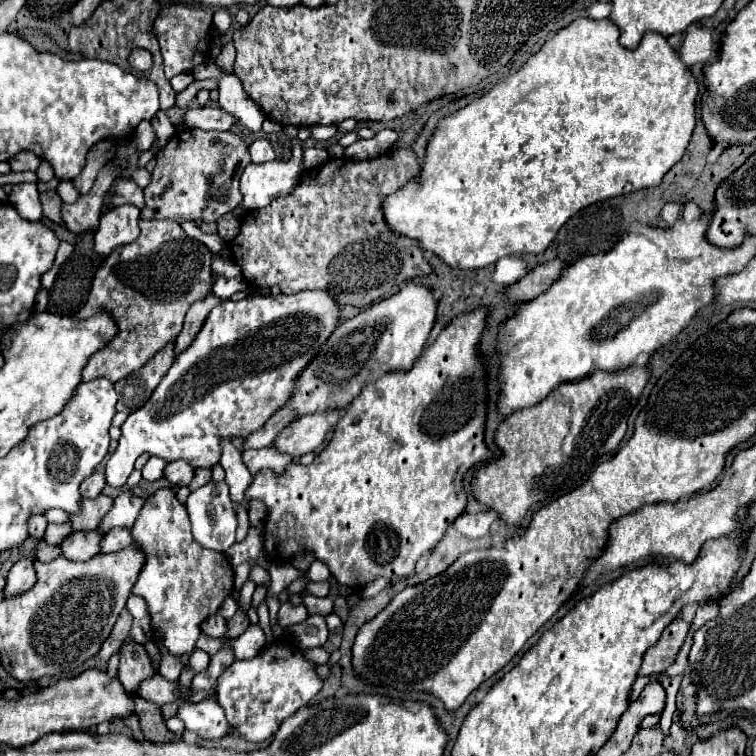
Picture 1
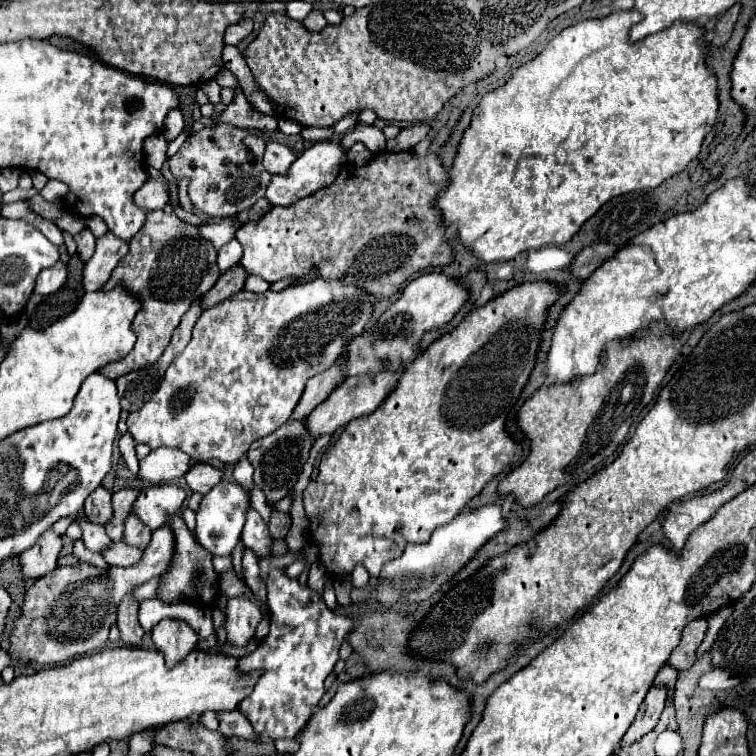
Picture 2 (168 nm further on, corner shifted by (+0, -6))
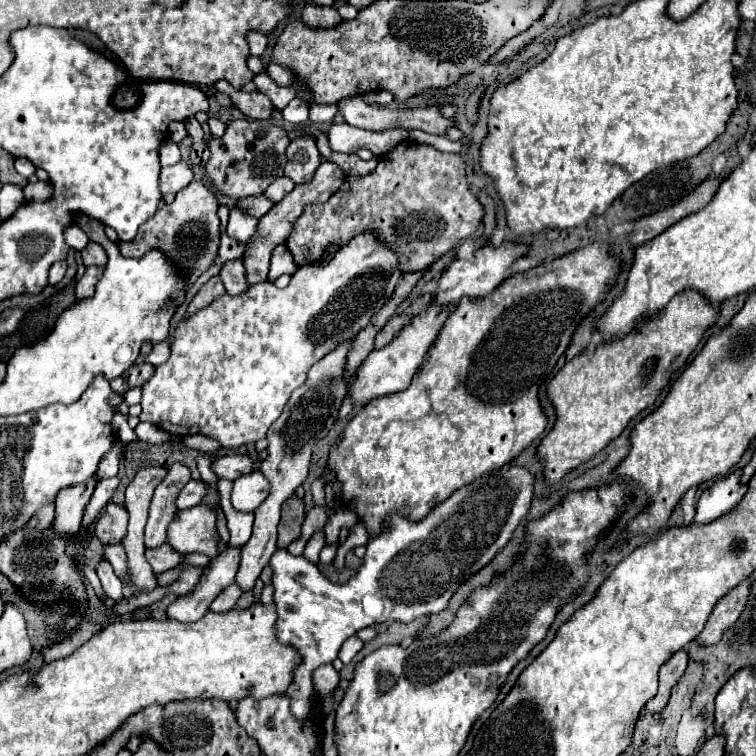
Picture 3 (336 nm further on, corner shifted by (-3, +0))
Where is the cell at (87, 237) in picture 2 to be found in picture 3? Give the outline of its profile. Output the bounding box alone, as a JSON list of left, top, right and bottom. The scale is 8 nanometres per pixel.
[82,242,108,266]

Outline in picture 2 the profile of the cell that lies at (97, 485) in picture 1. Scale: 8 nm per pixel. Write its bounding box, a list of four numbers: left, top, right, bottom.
[85,486,113,526]

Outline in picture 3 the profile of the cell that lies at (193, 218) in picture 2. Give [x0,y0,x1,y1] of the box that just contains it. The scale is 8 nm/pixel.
[218,258,248,296]

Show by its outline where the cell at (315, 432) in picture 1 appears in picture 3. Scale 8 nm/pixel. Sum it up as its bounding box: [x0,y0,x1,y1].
[346,304,450,404]

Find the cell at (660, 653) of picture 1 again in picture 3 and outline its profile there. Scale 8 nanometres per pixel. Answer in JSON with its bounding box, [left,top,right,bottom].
[694,580,750,646]

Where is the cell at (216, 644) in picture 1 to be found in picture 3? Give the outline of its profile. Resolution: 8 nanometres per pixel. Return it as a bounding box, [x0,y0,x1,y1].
[208,584,242,614]

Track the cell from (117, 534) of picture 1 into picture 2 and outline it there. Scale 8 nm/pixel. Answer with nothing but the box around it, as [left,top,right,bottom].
[123,514,151,548]

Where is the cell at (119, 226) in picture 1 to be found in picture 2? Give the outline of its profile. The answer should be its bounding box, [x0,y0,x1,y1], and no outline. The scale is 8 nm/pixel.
[83,232,127,292]

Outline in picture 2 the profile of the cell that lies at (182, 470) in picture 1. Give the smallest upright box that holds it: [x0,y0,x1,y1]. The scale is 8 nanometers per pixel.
[185,464,223,494]

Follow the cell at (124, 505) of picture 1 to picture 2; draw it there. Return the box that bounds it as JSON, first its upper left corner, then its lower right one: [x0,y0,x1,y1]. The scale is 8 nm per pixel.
[133,484,187,530]

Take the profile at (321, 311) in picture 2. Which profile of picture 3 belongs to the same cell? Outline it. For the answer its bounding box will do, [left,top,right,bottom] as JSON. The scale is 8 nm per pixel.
[140,234,398,450]

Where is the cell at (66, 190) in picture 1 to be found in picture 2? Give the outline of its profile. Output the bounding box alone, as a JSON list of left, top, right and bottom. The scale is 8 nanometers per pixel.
[41,180,67,202]

